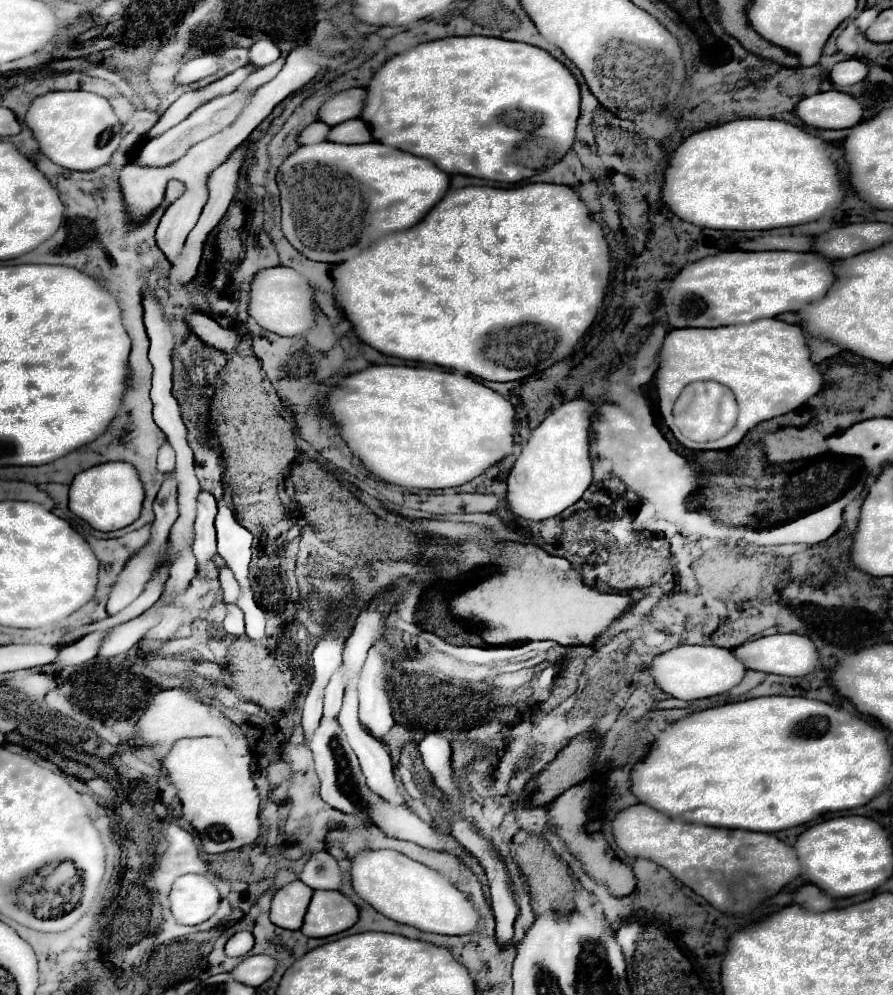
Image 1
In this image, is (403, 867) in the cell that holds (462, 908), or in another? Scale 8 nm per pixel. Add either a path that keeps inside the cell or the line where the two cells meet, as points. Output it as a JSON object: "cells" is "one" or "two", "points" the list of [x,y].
{"cells":"one","points":[[432,885]]}

